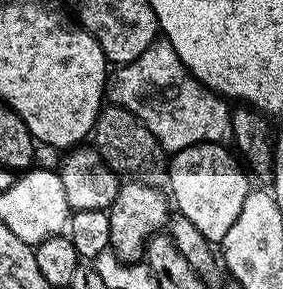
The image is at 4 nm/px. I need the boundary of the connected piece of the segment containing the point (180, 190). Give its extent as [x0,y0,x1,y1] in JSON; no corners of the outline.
[168,141,252,243]

